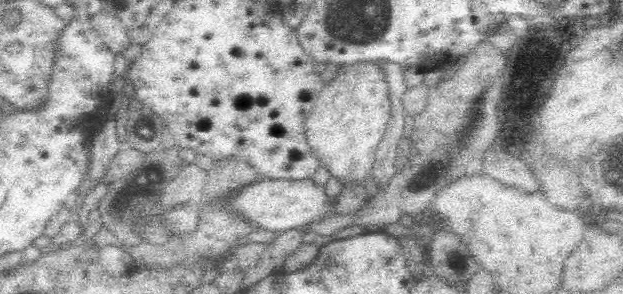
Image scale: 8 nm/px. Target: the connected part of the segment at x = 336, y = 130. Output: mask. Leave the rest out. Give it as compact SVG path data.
M364 59L339 63L335 76L322 87L319 99L305 125L309 145L319 153L321 163L329 165L333 175L341 175L347 181L363 181L371 171L373 153L391 117L383 67Z

